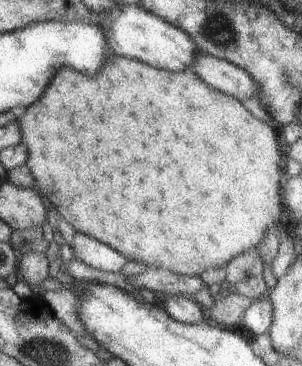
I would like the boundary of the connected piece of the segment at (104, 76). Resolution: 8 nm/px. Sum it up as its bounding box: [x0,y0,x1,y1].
[17,56,283,277]

